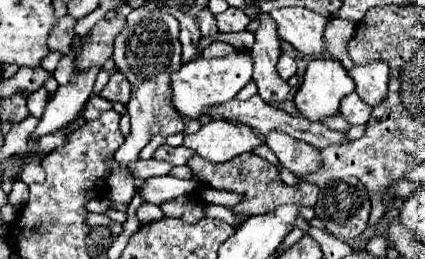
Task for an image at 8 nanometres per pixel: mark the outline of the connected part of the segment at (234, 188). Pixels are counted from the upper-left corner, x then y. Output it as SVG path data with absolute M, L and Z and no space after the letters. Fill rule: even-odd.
M241 154L239 158L233 158L231 162L223 162L223 164L215 164L215 162L209 162L201 156L193 156L187 166L191 168L191 172L201 180L205 182L209 188L215 188L215 190L227 190L227 192L235 192L241 196L241 202L235 204L231 210L237 212L237 214L263 214L263 212L271 212L275 210L275 206L283 204L283 202L303 202L305 206L315 206L317 202L317 194L319 194L319 188L315 184L309 184L309 182L299 182L297 186L287 186L281 176L279 176L279 170L269 164L265 158L257 156L257 154Z

